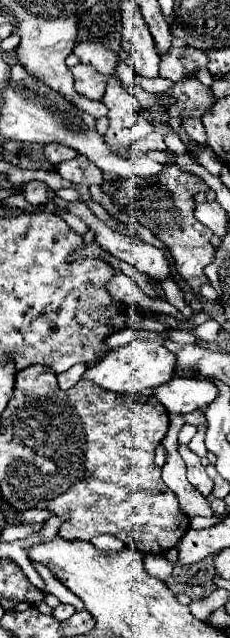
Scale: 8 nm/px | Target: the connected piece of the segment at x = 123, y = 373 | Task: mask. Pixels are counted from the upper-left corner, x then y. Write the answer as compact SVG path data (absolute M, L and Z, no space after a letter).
M133 340L125 346L111 350L103 360L99 360L93 368L87 368L83 378L95 382L97 386L117 392L117 394L139 394L147 388L157 388L173 378L175 356L159 342L151 340Z

